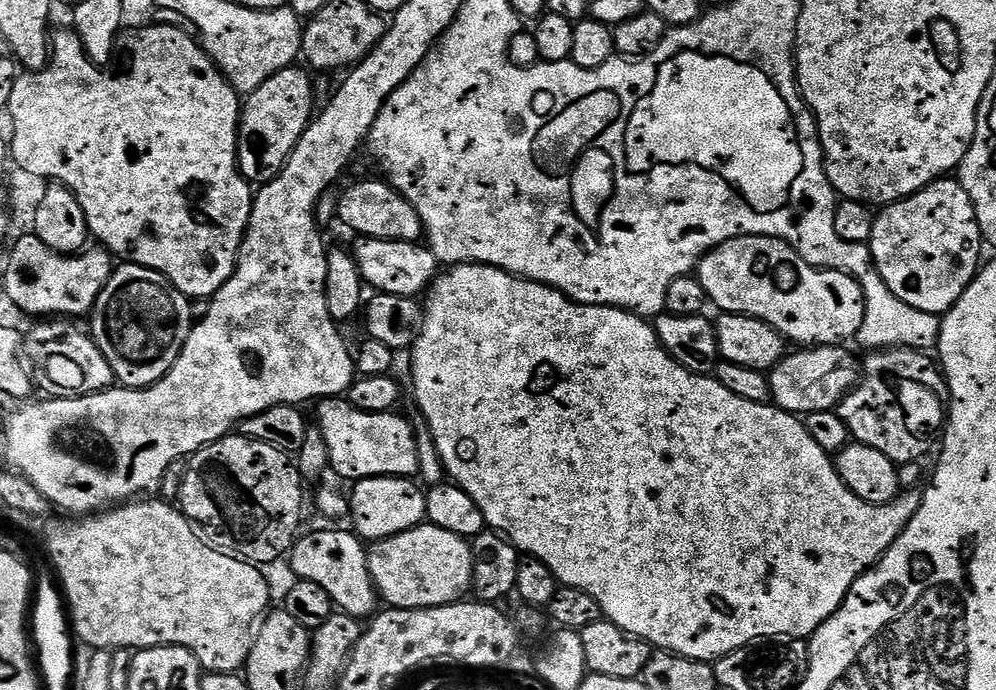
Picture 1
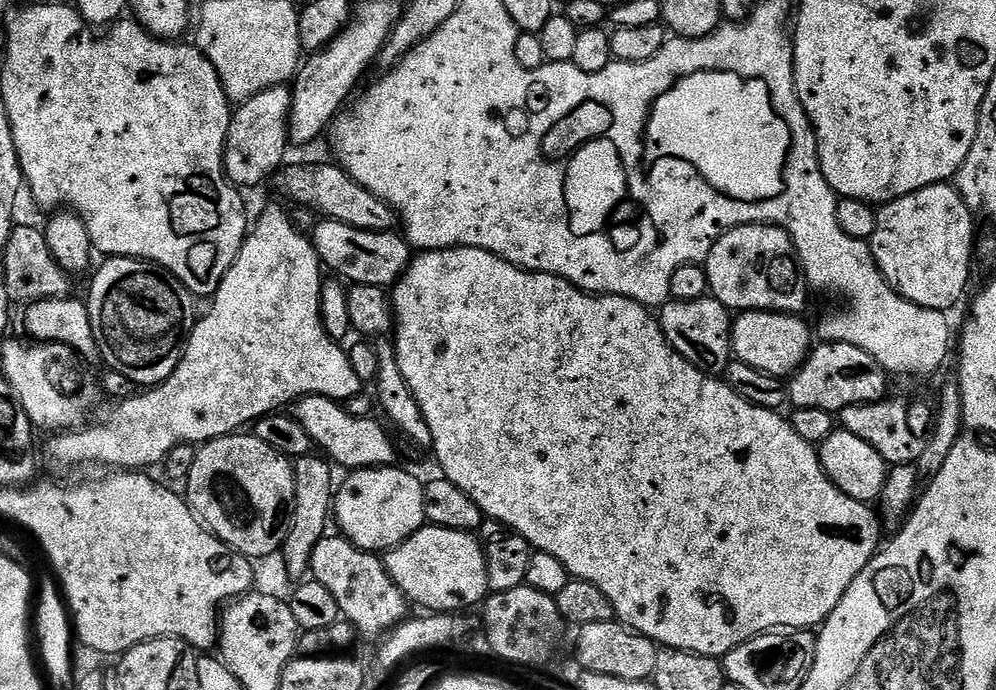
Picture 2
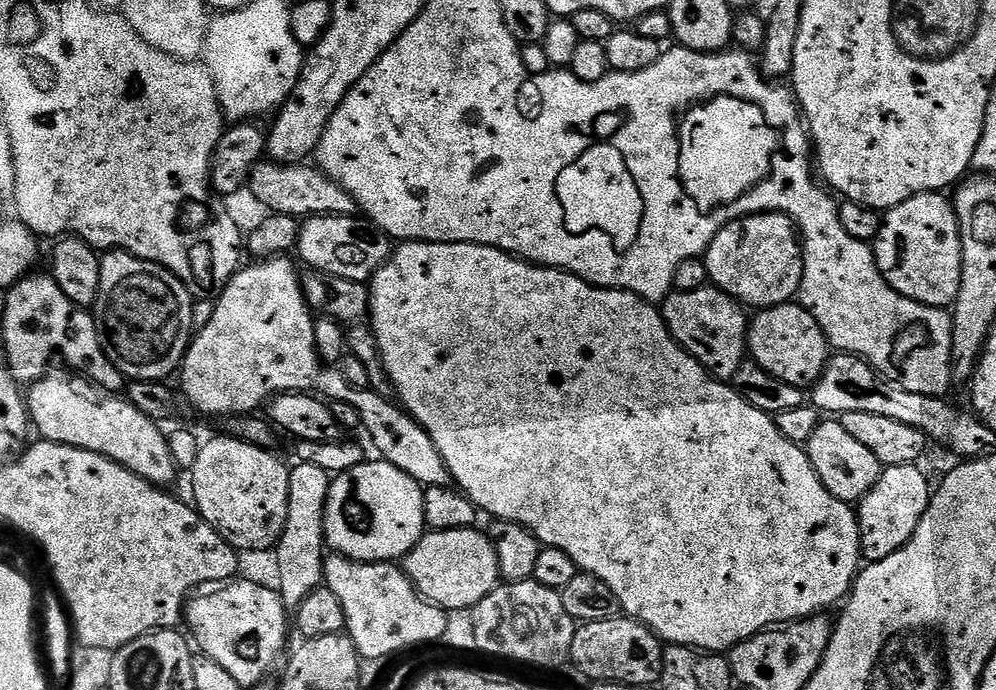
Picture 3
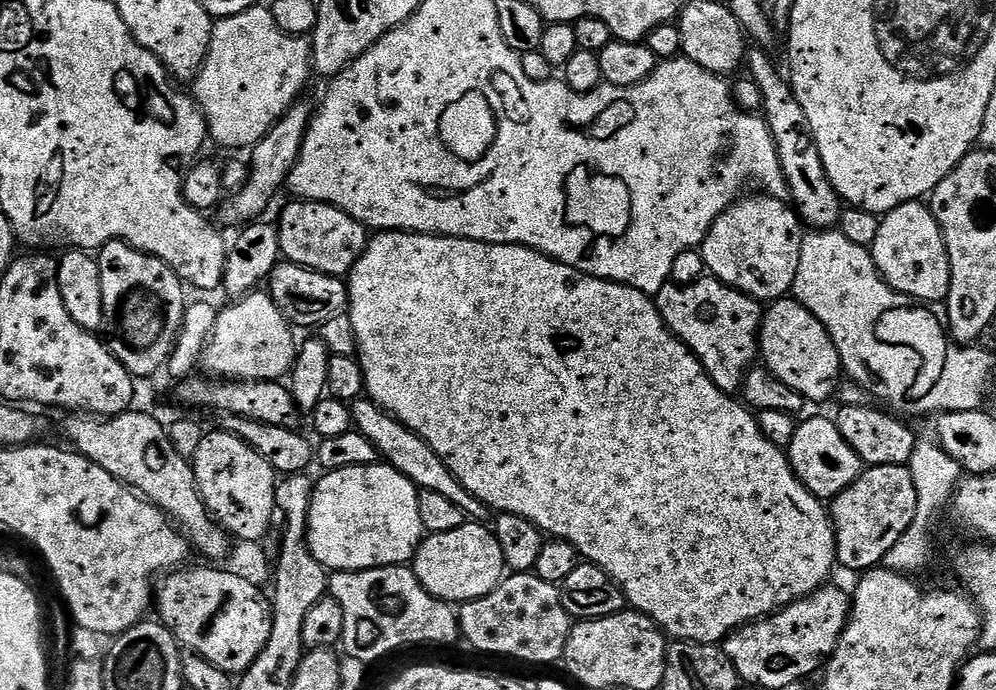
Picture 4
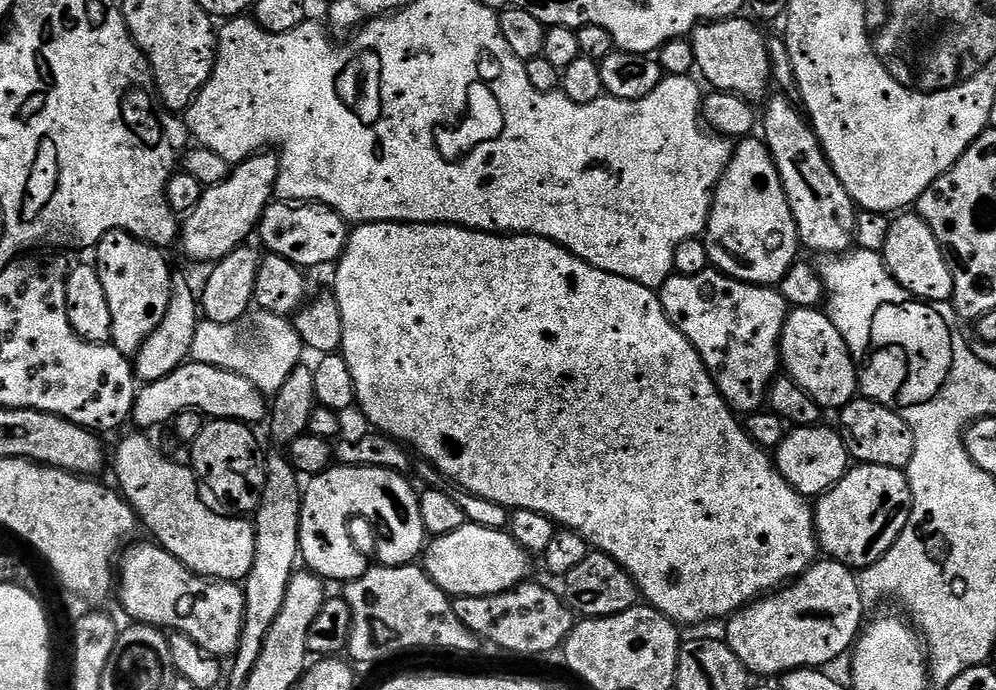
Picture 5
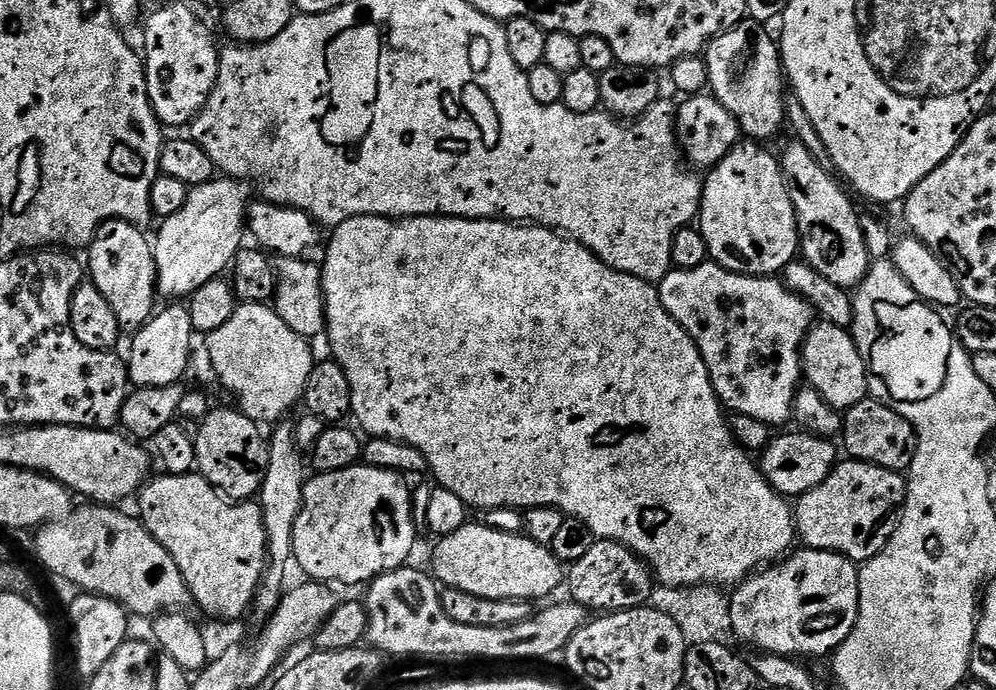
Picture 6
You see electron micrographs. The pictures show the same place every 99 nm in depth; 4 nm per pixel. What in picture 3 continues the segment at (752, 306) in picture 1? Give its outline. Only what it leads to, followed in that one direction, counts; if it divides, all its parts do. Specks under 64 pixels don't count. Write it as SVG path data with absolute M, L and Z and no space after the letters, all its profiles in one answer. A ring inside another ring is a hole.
M759 212L730 222L713 238L702 259L715 287L756 310L789 303L799 293L804 273L798 229L783 212Z

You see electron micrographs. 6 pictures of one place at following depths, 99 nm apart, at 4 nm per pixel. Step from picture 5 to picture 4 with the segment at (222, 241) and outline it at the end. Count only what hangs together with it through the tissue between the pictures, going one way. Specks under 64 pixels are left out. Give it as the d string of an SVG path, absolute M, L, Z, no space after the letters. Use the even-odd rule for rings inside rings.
M297 102L288 109L288 113L274 125L269 132L251 149L250 171L248 181L244 187L231 197L232 212L240 222L252 222L263 217L268 203L275 198L288 183L288 175L300 160L302 144L308 133L308 126L312 123L314 108L303 102Z

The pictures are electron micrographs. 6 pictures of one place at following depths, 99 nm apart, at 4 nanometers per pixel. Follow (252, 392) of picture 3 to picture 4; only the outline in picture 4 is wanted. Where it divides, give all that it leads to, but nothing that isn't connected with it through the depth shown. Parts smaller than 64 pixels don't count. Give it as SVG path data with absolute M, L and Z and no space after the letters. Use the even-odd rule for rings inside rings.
M257 290L229 304L232 304L229 308L219 309L216 325L204 346L203 371L209 377L225 380L280 380L287 377L296 362L297 333L272 297L267 291ZM367 398L355 401L351 405L351 409L355 431L361 432L363 436L370 438L370 442L374 442L374 446L380 451L381 457L389 466L398 470L406 478L410 478L410 482L416 485L417 489L443 494L445 498L450 498L450 502L454 502L463 510L465 517L476 522L487 521L486 518L490 515L488 505L483 504L474 494L465 490L462 482L458 482L458 478L454 478L454 474L448 469L446 462L442 462L442 458L438 458L438 454L434 454L432 447L418 434L414 434L414 430L410 430L397 416L393 416L384 408L379 408Z

